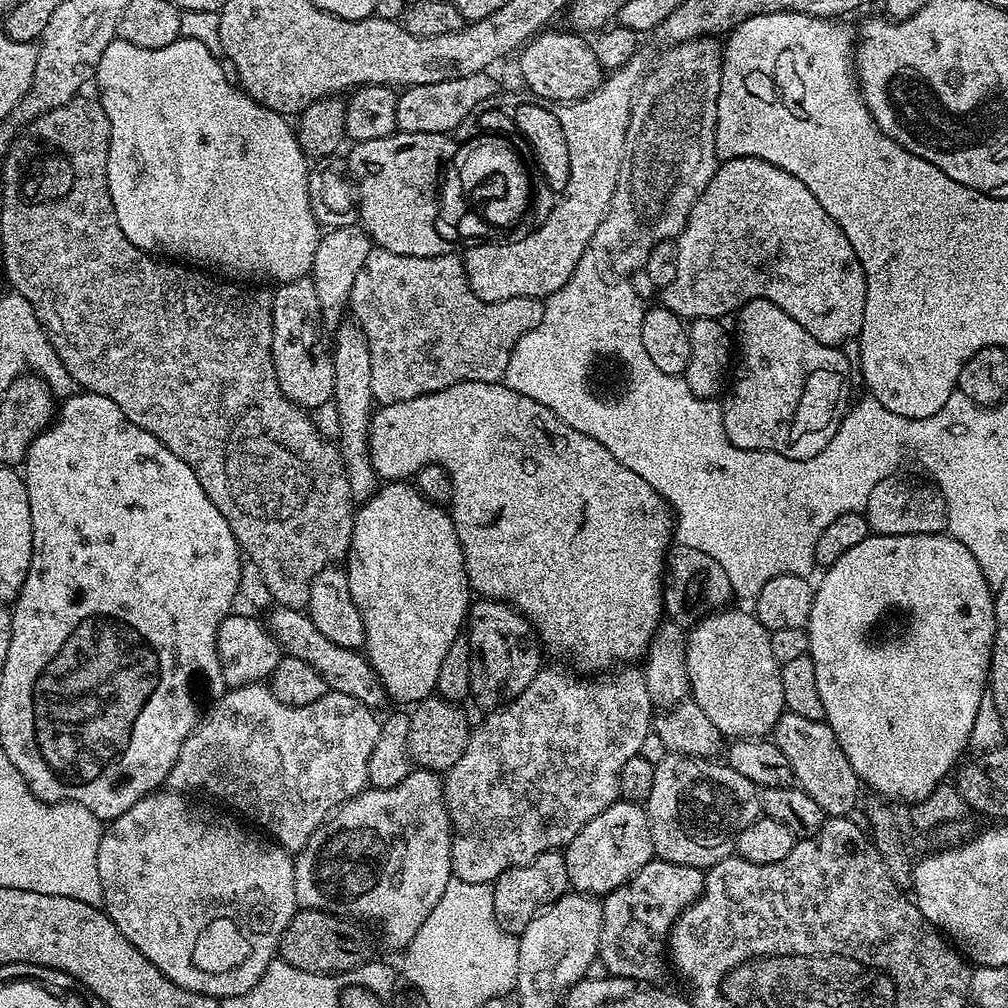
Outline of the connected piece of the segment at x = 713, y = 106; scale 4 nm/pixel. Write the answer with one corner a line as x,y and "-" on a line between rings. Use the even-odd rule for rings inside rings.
698,36
694,40
671,45
667,51
660,65
641,80
635,93
614,194
596,231
595,247
604,248
609,262
620,274
639,273
655,244
663,240
675,241
686,226
694,202
702,190
706,190
718,167
716,115
720,93
721,41
710,36

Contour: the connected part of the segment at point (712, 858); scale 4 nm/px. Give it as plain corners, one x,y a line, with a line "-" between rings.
669,752
655,765
654,786
646,801
653,853
666,862
701,870
733,855
736,836
762,814
757,784
712,758
701,762
694,756

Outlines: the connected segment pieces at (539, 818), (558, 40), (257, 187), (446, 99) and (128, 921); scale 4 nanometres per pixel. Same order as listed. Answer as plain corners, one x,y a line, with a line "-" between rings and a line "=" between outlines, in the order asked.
620,666
615,670
605,671
599,678
585,678
567,667
564,668
541,667
530,682
530,686
522,690
522,694
489,711
485,715
488,717
477,728
475,725
469,731
466,748
462,750
462,758
458,758
458,762
454,762
452,769
443,777
444,805
448,811
448,821
452,823
452,875
455,879
462,882
492,884
506,870
529,864
534,858
538,858
538,854
563,849
572,841
574,834
578,834
578,830
582,830
582,826
590,822
590,818
598,818
602,810
616,803
620,795
618,778
622,774
622,766
629,758
640,755
642,742
646,734
652,731
654,705
646,690
644,673
636,666
=
545,30
532,37
519,49
524,88
538,98
567,102
581,100
600,85
602,69
591,43
575,31
552,32
=
119,38
112,40
110,46
106,46
102,54
102,62
98,62
96,67
94,88
100,91
98,99
106,110
106,118
110,118
112,137
106,174
110,186
110,198
114,202
114,214
118,214
118,226
122,226
122,234
126,234
126,238
130,238
130,242
134,242
134,246
138,246
142,251
159,254
164,258
179,258
228,282
251,282
260,286
268,282
264,280
276,280
277,285
297,280
311,273
314,250
318,250
318,242
322,235
322,229
310,210
310,196
306,190
309,157
300,149
295,127
280,113
254,102
254,98
245,94
243,88
233,83
225,65
223,63
220,65
216,59
218,59
217,53
206,50
202,42
183,38
158,50
139,48
=
488,72
470,74
466,78
454,78
433,84
413,84
405,87
396,98
396,127
401,132
455,133
460,119
479,109
486,98
496,95
498,84
=
157,790
144,796
130,810
126,810
121,816
111,821
105,827
104,837
100,839
98,846
98,879
102,881
102,905
108,917
122,930
122,934
138,951
148,959
170,982
190,990
198,996
209,998
223,998
226,996
241,996
250,991
262,978
273,960
277,959
280,939
286,930
286,926
294,918
298,911
296,891
294,890
294,870
296,861
293,853
286,851
283,846
277,844
271,838
265,838
255,831
247,832
243,823
235,824
232,820
212,820
208,812
203,812
196,804
191,804
185,793
175,790

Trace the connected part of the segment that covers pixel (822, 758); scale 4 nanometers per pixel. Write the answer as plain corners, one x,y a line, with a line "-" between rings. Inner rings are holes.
785,710
770,736
778,750
786,754
793,781
803,792
810,794
818,806
822,806
825,817
851,817
855,808
857,811
862,800
862,785
856,777
854,766
850,766
850,758
842,754
842,746
838,746
838,738
834,738
834,730
830,730
828,723
814,718
802,718
802,714

